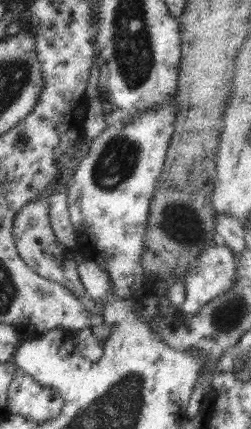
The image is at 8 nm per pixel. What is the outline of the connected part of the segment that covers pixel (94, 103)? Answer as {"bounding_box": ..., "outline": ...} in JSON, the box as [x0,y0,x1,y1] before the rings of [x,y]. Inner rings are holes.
{"bounding_box":[84,61,108,148],"outline":[[[96,61],[93,68],[90,70],[90,78],[88,80],[87,94],[89,94],[88,102],[86,103],[86,113],[84,126],[84,140],[89,148],[93,144],[93,140],[97,136],[101,136],[101,132],[107,128],[108,124],[105,120],[105,113],[99,99],[100,84],[98,83],[99,74],[101,74],[100,65]]]}

